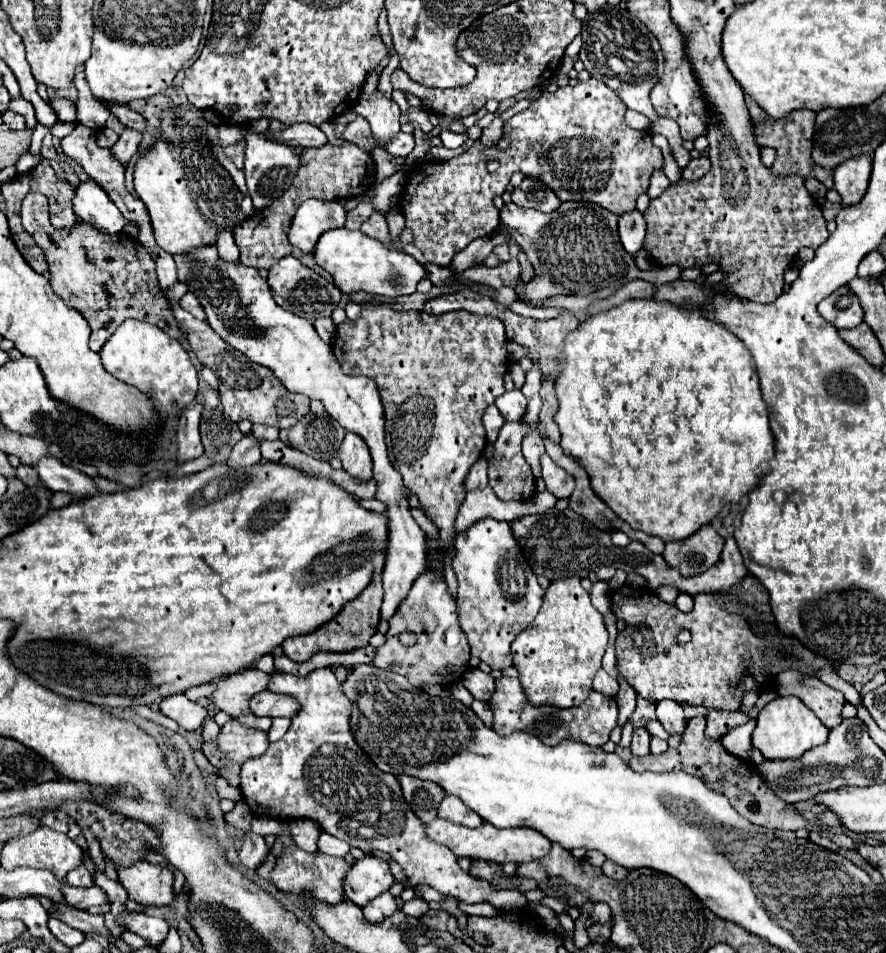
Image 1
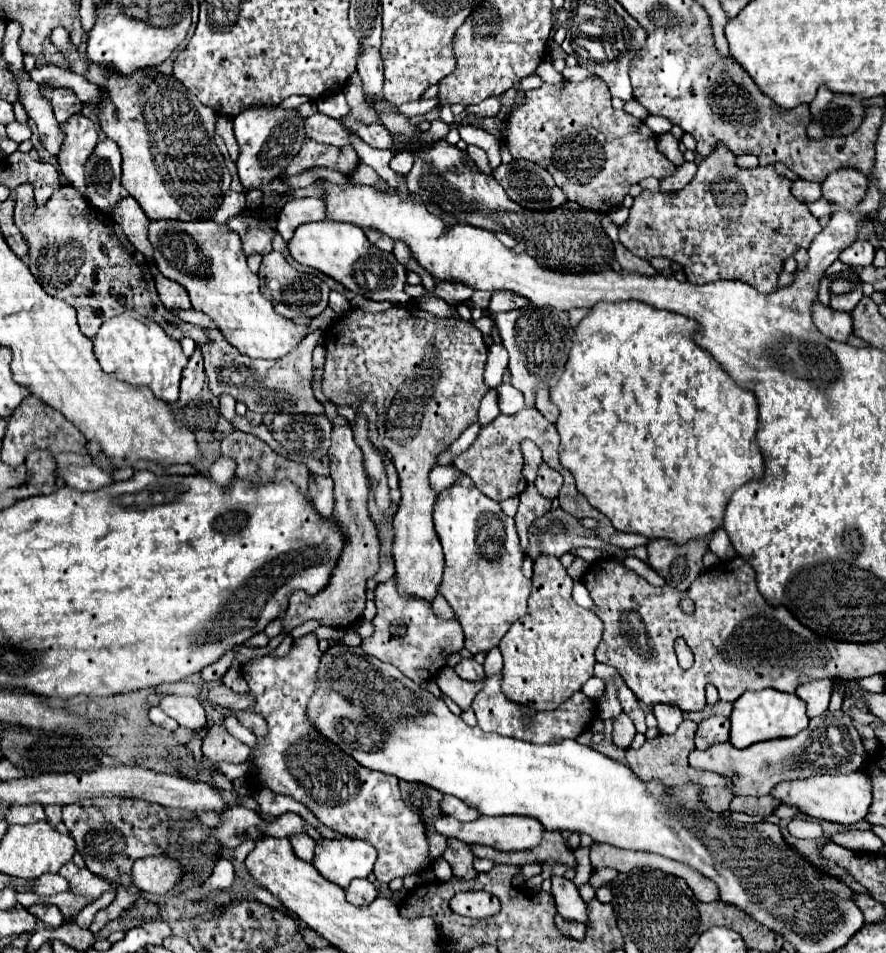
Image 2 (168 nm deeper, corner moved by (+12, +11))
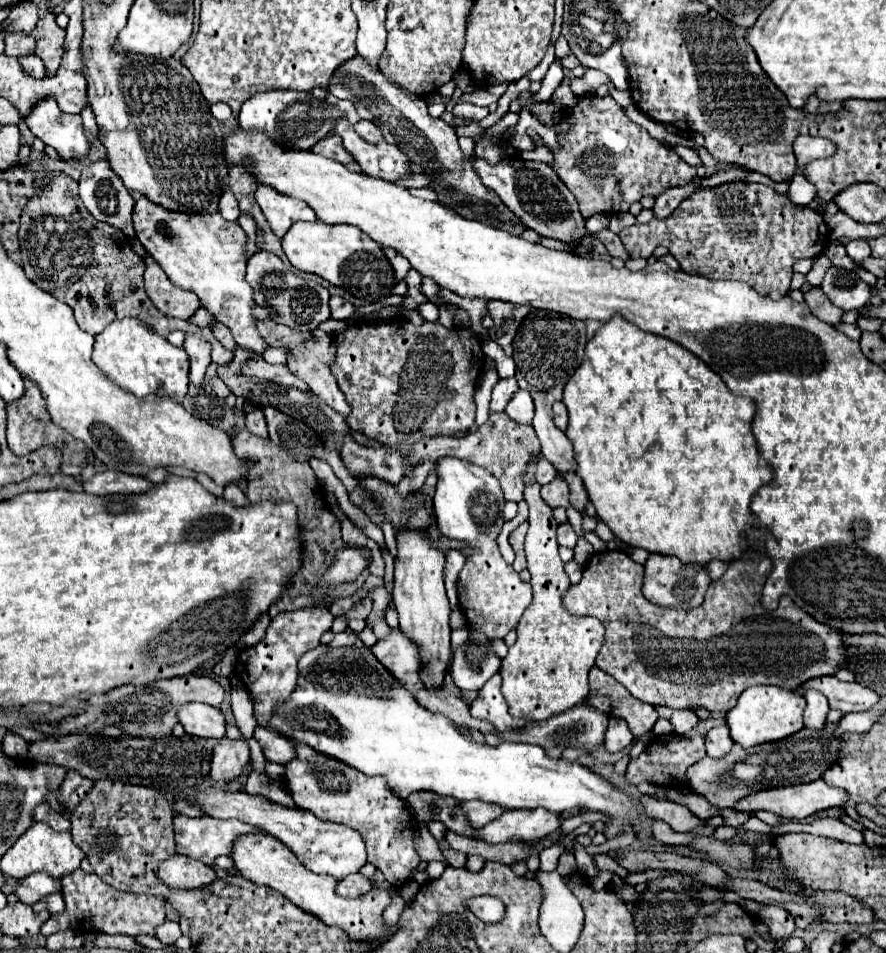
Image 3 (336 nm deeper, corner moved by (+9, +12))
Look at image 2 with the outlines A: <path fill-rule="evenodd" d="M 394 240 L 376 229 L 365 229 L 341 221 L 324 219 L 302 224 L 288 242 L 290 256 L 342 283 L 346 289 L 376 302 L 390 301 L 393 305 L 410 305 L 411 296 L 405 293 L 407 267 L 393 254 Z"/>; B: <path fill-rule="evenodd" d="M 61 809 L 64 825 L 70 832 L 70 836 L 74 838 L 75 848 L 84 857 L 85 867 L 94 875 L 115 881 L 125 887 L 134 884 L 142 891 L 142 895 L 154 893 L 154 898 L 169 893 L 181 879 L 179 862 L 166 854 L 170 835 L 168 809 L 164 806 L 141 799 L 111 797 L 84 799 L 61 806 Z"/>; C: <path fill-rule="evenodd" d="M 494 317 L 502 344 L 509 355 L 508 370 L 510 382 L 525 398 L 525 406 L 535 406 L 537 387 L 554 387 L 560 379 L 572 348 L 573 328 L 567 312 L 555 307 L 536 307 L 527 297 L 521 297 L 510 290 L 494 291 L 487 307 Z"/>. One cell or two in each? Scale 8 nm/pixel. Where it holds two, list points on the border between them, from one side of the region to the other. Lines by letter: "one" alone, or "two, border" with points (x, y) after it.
A: two, border (364, 230), (363, 233), (370, 242), (384, 251), (392, 252)
B: two, border (165, 853), (137, 857), (128, 870), (128, 877), (131, 883)
C: two, border (530, 303), (519, 308), (497, 311), (491, 314)

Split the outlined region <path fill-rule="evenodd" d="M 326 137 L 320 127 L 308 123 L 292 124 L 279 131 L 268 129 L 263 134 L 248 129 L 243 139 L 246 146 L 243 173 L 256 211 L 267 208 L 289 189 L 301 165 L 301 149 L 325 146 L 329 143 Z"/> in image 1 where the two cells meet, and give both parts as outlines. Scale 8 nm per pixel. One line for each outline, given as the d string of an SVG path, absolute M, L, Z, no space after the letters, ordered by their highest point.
M308 123L292 124L279 131L268 129L265 134L270 135L277 142L299 149L321 147L329 143L326 134L320 130L320 127Z
M248 129L243 140L246 146L243 173L247 188L255 210L263 210L289 189L301 165L301 149L277 142L270 135L258 134L251 129Z

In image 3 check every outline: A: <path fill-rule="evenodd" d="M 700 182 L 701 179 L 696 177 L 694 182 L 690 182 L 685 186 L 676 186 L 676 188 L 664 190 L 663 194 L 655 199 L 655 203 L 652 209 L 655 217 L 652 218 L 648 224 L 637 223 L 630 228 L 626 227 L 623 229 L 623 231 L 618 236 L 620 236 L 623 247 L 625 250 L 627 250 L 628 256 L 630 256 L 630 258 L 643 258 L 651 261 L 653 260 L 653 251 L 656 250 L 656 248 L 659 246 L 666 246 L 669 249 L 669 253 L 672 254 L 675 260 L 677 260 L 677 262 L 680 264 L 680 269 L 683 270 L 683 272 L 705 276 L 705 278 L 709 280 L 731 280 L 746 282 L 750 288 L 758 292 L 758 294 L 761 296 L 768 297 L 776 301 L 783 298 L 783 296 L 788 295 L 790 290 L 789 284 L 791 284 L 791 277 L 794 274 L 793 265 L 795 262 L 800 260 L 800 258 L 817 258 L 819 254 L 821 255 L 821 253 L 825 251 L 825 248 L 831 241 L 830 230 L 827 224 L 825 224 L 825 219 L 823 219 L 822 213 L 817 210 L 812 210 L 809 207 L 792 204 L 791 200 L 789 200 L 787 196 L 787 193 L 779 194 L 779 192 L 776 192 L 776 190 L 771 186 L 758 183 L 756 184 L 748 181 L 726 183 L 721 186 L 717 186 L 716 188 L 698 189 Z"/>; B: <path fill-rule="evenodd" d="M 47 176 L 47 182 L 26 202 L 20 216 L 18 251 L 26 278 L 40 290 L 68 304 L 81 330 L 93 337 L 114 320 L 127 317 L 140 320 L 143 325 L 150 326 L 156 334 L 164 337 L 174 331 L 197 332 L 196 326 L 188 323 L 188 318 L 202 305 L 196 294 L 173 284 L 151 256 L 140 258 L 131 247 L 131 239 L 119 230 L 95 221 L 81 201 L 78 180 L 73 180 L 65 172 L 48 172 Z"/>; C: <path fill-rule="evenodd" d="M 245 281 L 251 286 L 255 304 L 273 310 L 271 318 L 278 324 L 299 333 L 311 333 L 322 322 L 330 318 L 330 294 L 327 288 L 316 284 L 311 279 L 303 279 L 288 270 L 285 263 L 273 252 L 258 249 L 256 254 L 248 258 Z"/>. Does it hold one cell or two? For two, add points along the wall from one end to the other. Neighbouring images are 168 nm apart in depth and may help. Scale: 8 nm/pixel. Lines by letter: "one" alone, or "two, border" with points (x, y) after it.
A: two, border (698, 189), (685, 198), (666, 217), (654, 217)
B: two, border (144, 259), (143, 287), (146, 296), (166, 315), (187, 320)
C: one

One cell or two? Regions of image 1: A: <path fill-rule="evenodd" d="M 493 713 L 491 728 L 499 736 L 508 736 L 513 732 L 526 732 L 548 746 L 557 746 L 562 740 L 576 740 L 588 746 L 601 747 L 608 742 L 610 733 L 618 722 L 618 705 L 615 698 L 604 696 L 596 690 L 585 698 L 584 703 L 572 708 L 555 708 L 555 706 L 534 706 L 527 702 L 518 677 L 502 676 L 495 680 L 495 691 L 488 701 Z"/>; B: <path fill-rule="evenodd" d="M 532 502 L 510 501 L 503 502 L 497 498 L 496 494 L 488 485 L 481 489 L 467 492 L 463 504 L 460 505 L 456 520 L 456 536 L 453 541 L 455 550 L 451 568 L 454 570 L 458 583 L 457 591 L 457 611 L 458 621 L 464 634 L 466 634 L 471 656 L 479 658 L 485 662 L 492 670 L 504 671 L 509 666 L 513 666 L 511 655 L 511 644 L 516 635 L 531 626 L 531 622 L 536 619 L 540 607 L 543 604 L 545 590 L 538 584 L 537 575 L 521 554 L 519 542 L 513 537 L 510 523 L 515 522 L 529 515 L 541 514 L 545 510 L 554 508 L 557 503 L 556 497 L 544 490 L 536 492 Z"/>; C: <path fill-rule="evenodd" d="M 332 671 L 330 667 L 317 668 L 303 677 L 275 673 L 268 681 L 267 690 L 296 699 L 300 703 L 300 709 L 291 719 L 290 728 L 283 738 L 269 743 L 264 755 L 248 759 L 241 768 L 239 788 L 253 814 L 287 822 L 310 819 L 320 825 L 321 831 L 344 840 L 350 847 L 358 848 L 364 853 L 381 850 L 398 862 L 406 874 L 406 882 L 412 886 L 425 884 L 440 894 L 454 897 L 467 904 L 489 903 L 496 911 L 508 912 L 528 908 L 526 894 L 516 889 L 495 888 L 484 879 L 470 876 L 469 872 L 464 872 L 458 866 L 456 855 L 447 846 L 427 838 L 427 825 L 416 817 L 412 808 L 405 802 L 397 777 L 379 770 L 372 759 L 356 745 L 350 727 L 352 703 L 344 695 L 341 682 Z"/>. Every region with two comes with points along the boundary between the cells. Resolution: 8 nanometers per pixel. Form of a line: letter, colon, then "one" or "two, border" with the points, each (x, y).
A: one
B: two, border (509, 523), (494, 517), (483, 517), (457, 533)
C: one

